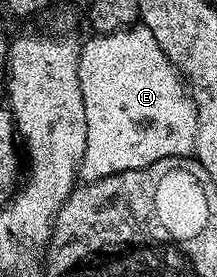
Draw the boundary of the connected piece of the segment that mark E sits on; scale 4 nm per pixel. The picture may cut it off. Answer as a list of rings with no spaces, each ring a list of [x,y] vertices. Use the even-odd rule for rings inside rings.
[[[142,24],[116,30],[113,34],[96,34],[80,47],[78,80],[86,108],[86,148],[80,161],[79,177],[96,182],[118,172],[146,168],[163,158],[184,160],[196,149],[196,106],[180,71]]]

